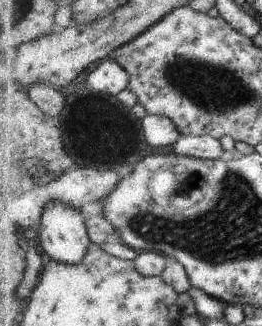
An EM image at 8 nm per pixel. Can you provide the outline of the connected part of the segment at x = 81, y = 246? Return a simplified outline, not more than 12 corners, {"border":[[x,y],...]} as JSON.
{"border":[[51,203],[35,245],[43,258],[81,263],[93,241],[79,207]]}

